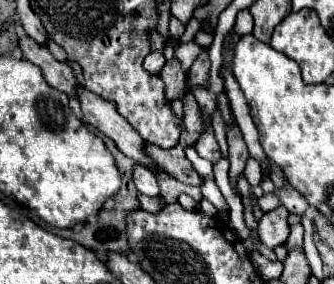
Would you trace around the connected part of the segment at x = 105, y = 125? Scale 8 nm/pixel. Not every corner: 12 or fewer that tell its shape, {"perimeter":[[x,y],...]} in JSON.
{"perimeter":[[77,86],[81,120],[125,156],[155,170],[145,140],[115,102]]}

